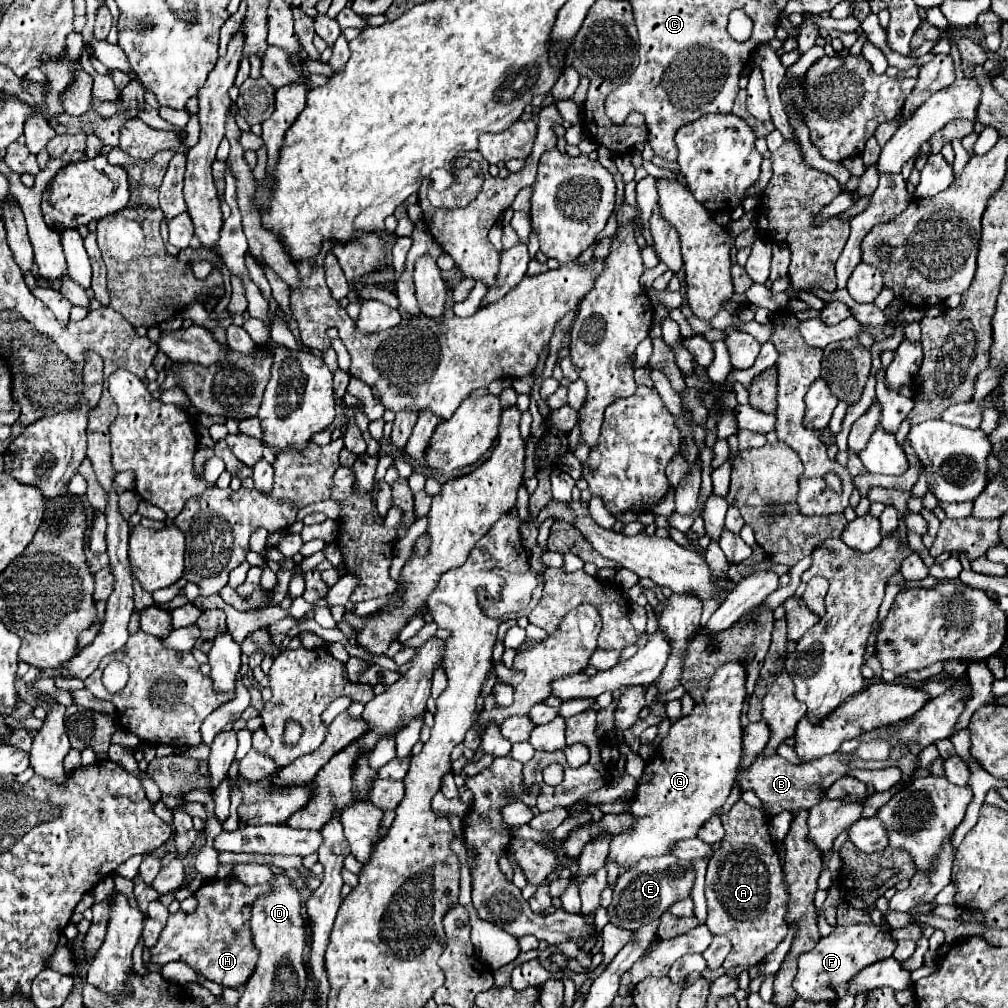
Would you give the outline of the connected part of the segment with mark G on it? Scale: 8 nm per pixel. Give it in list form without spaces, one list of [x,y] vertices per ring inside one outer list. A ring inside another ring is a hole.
[[[740,660],[720,666],[710,680],[704,702],[696,704],[688,718],[680,718],[676,724],[670,726],[668,736],[660,744],[660,752],[656,754],[656,760],[650,761],[638,782],[636,800],[632,804],[632,814],[638,816],[638,822],[630,830],[612,838],[610,852],[606,856],[606,864],[614,862],[620,870],[630,870],[642,858],[672,854],[672,848],[678,840],[694,838],[698,834],[698,830],[702,828],[702,824],[710,816],[714,816],[718,808],[722,808],[730,790],[734,788],[736,768],[738,768],[740,756],[742,756],[740,712],[742,712],[742,702],[746,698],[744,680],[746,680],[746,670]]]

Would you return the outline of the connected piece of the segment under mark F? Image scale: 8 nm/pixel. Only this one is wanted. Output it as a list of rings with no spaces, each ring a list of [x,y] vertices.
[[[854,924],[854,926],[836,926],[832,934],[818,940],[814,950],[798,958],[798,974],[792,982],[796,994],[806,1002],[836,1002],[846,996],[850,980],[866,966],[886,960],[892,956],[896,940],[892,930],[880,924]]]

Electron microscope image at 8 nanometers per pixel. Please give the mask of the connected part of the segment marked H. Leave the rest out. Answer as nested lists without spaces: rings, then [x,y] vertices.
[[[212,878],[202,884],[196,892],[198,908],[192,914],[184,914],[178,910],[168,916],[168,924],[158,938],[158,944],[150,948],[150,956],[154,964],[166,964],[172,960],[184,960],[196,972],[202,972],[208,980],[214,980],[222,986],[238,988],[242,986],[258,960],[258,952],[252,944],[250,934],[250,908],[258,894],[270,890],[270,884],[260,884],[254,888],[246,888],[240,882],[226,882],[234,878]]]

